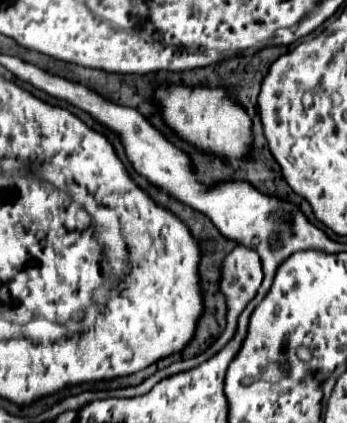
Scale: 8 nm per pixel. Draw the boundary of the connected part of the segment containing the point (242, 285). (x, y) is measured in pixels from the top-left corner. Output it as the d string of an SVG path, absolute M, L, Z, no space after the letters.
M237 245L223 261L223 279L221 291L227 297L227 327L223 331L223 339L231 339L235 335L237 319L247 307L247 303L257 295L257 289L263 281L263 265L251 247Z

